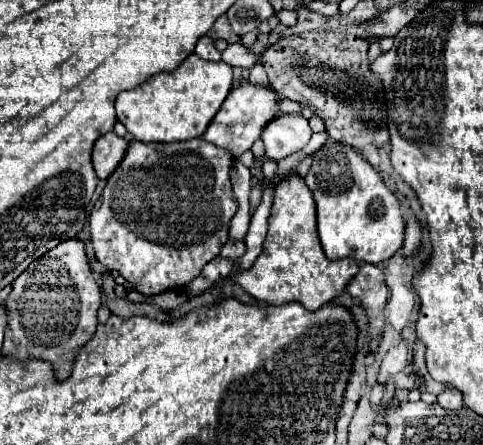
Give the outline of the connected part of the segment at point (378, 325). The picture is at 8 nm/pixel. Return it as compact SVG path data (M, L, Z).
M361 264L359 272L347 284L347 292L367 308L369 328L371 328L371 344L369 346L371 346L371 350L377 350L379 334L383 332L383 326L385 326L383 308L389 298L385 274L381 272L379 266Z

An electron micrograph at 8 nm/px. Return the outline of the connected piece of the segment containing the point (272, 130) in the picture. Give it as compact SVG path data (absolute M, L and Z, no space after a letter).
M279 114L261 130L265 156L271 160L281 160L299 152L309 138L311 128L301 114Z

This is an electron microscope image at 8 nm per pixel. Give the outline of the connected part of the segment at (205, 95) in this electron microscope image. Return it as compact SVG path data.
M191 54L173 74L161 72L153 80L135 90L125 90L117 96L117 120L127 128L129 136L141 142L177 142L203 136L229 90L233 88L233 68L225 62L201 60Z

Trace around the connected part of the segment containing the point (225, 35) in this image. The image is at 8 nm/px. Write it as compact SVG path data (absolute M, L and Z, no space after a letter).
M221 16L221 18L211 26L211 30L207 32L207 36L211 36L213 40L215 40L215 38L223 38L223 40L227 40L227 42L237 42L237 40L239 40L239 36L231 34L227 16Z

